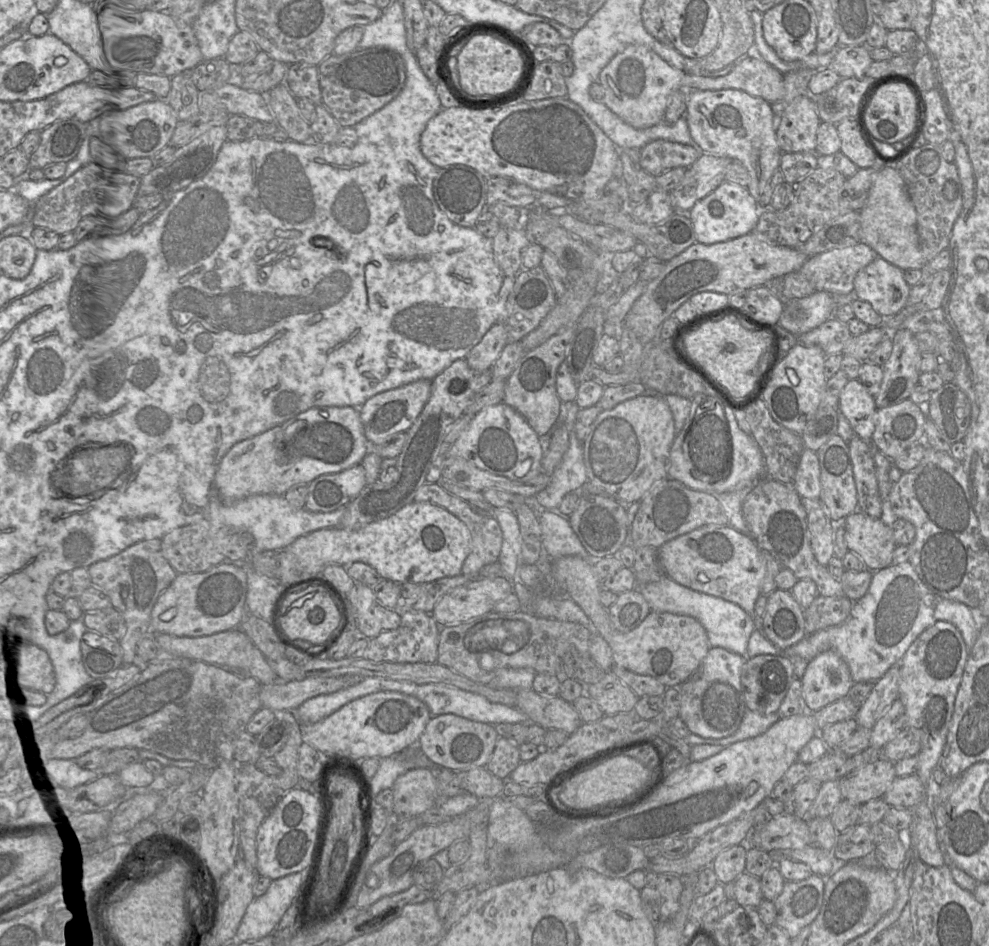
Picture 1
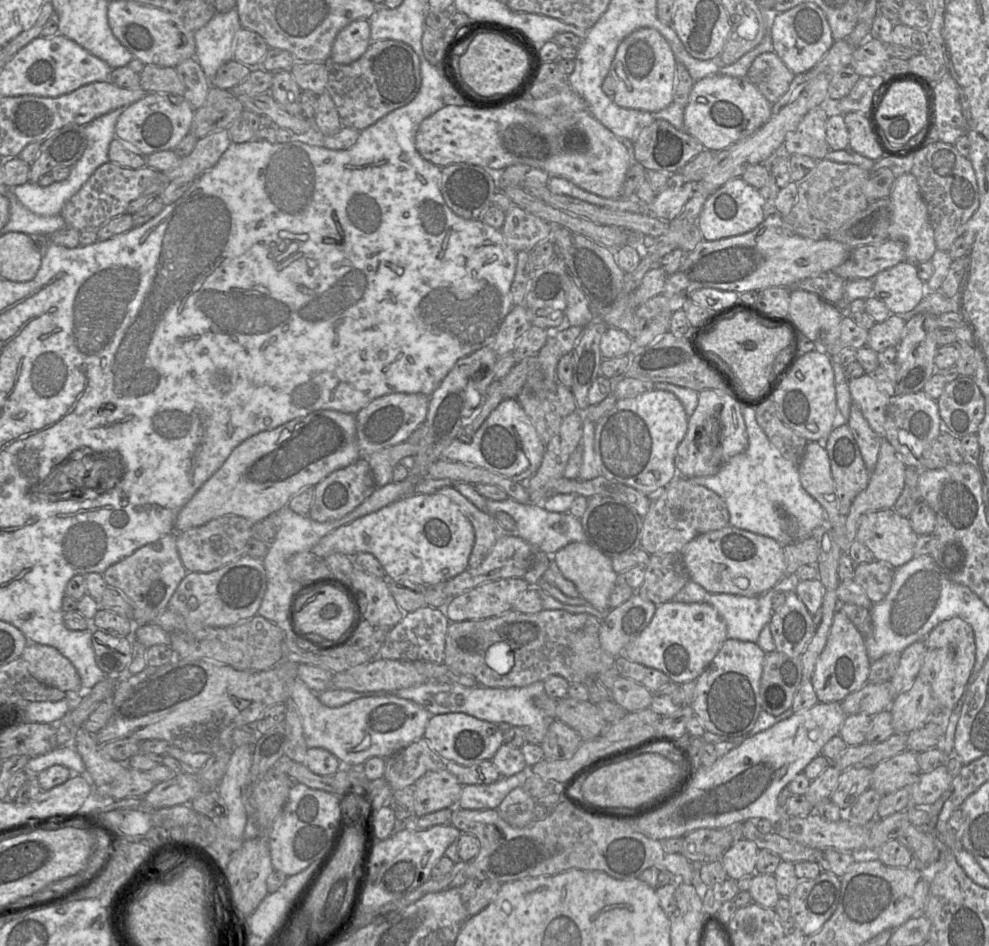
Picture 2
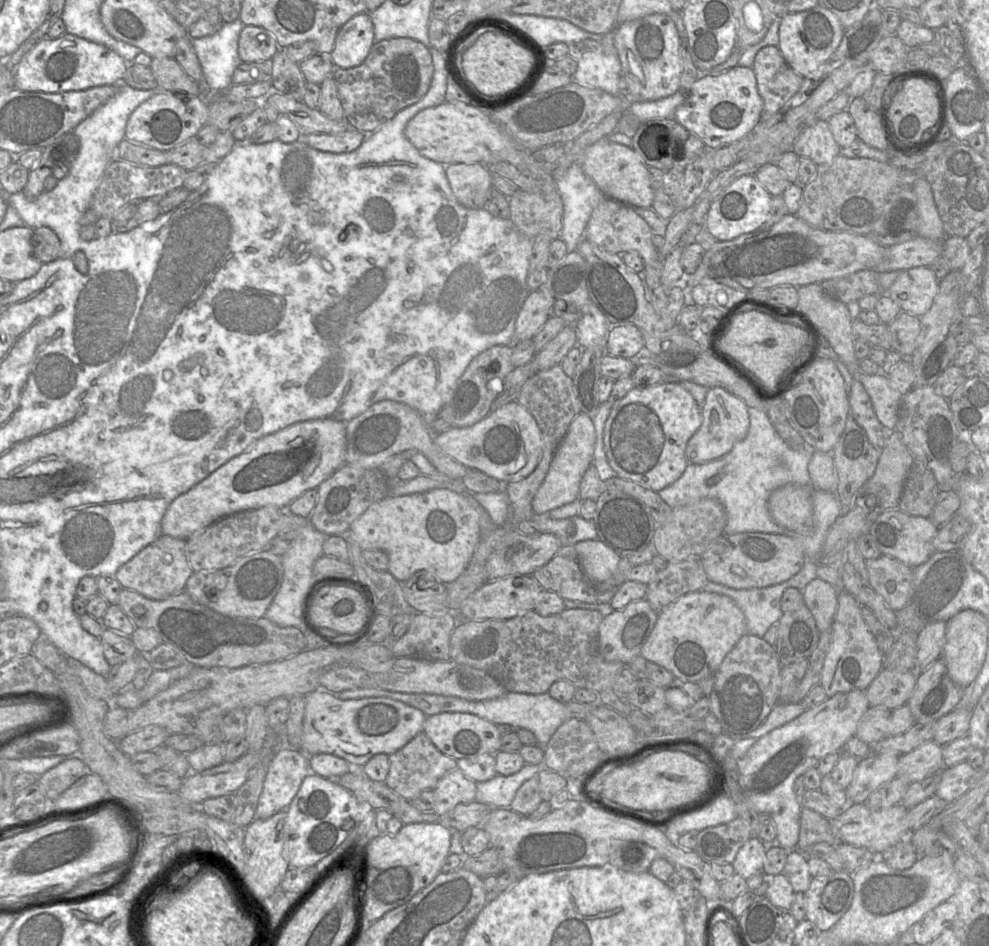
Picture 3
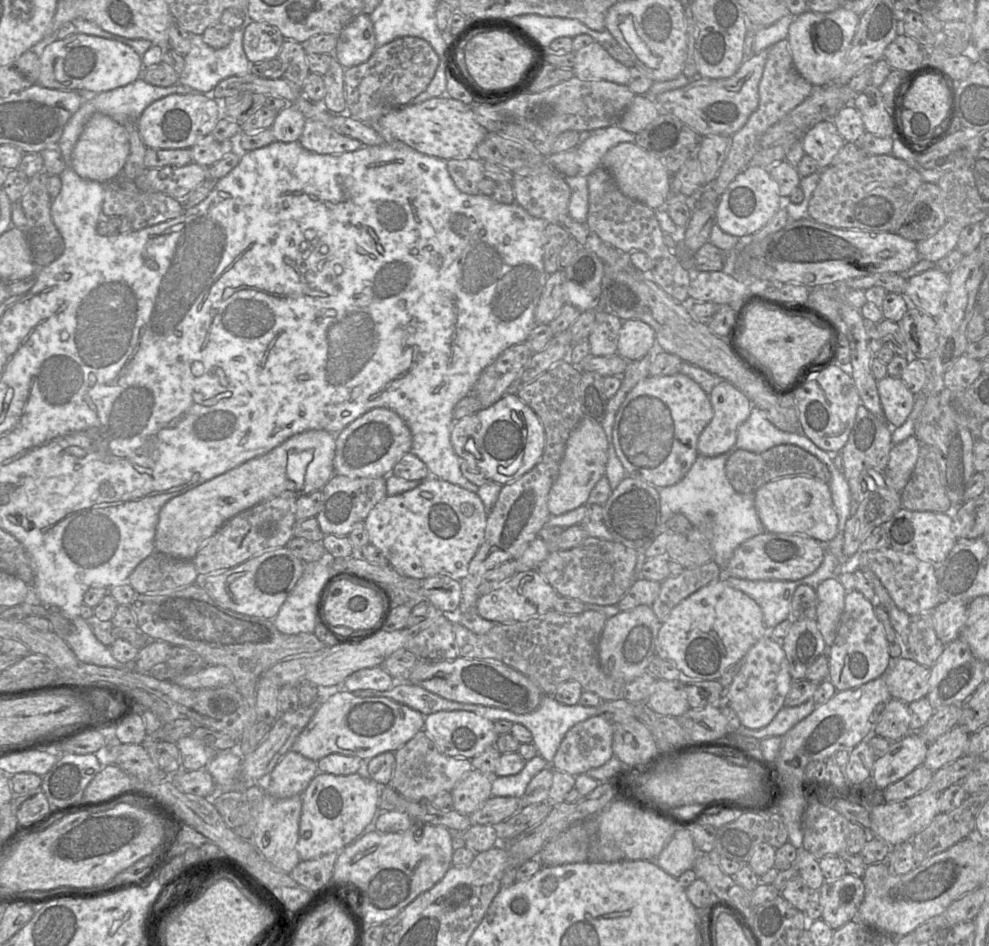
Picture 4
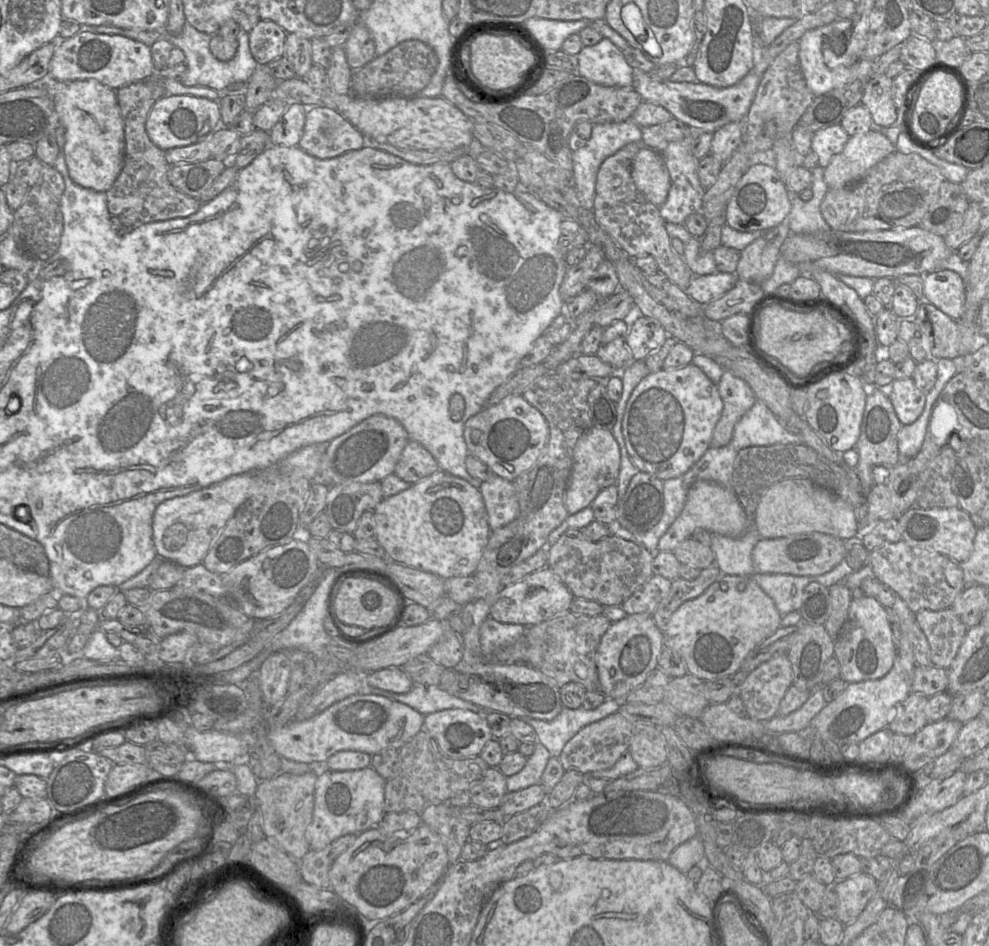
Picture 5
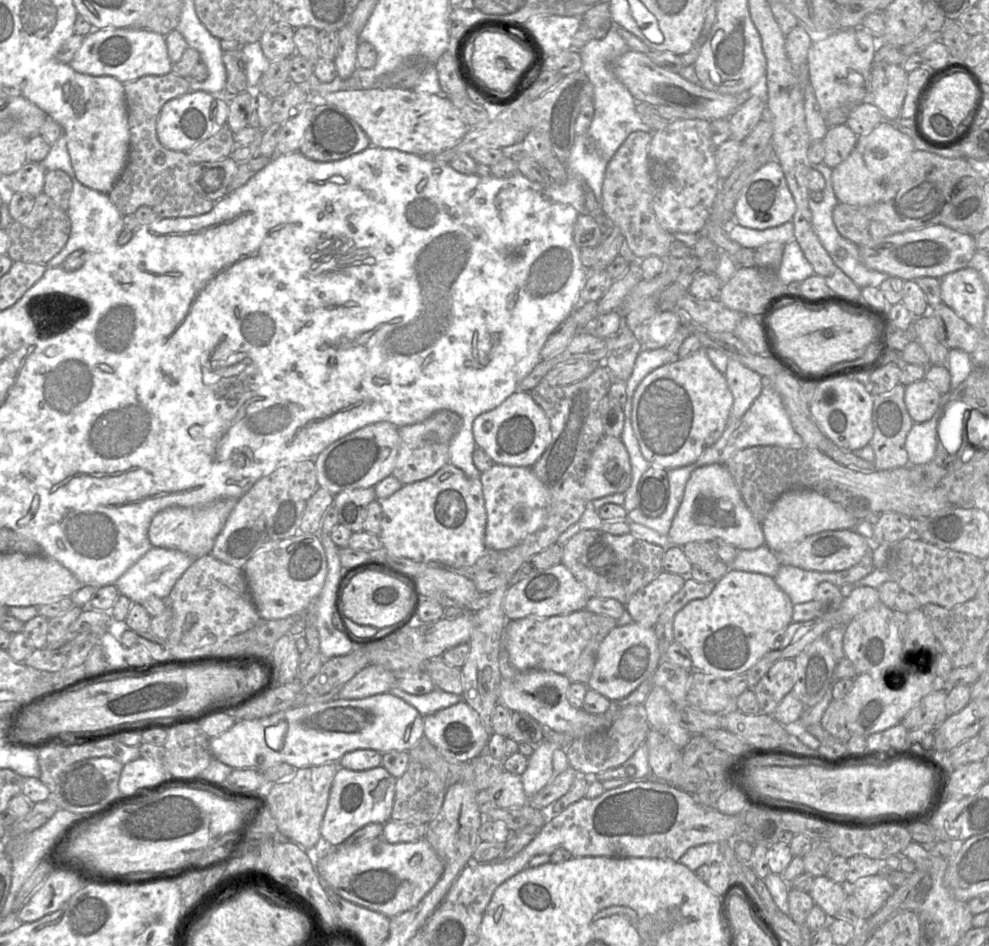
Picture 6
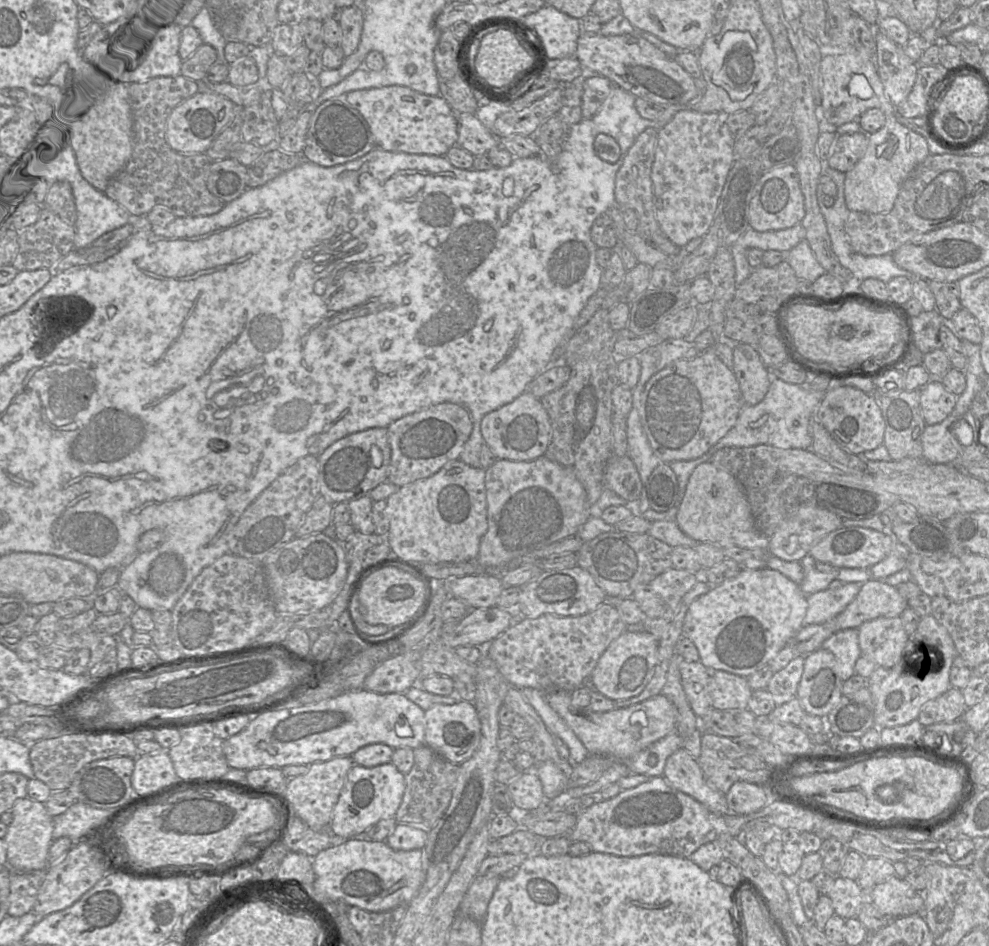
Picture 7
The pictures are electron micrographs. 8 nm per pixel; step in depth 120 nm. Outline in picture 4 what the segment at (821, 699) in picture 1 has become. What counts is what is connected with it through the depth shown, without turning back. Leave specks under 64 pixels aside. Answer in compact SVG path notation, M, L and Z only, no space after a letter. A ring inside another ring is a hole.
M857 590L848 591L835 640L829 649L828 680L837 692L859 687L883 676L894 660L889 654L883 624L874 613L874 606Z

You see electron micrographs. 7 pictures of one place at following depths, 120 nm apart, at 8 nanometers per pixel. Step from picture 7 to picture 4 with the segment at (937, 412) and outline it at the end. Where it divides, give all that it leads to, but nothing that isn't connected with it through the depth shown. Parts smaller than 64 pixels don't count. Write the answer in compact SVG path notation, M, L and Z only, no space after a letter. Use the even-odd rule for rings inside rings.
M887 375L877 381L877 388L886 421L892 428L901 426L912 412L917 396L900 377Z

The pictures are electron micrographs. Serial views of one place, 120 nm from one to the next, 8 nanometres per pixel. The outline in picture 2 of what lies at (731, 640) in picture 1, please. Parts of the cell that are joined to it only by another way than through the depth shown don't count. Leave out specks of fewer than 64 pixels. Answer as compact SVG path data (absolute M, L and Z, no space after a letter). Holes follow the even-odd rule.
M793 574L783 577L772 589L753 597L739 596L726 593L711 593L693 581L687 584L673 598L676 602L706 603L717 610L725 622L727 639L736 639L756 643L762 628L769 624L774 613L772 599L779 592L794 592L800 580Z

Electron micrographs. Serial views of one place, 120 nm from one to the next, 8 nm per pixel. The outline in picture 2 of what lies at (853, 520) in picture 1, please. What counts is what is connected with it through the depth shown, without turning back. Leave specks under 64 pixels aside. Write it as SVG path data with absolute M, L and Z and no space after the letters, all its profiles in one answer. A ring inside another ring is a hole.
M891 508L863 515L855 539L872 552L876 561L897 568L914 558L918 535L908 518Z

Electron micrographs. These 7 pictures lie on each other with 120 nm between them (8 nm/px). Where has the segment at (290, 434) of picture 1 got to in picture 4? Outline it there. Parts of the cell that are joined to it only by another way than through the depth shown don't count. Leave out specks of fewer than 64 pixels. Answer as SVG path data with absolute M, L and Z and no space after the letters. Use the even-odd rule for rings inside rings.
M324 430L299 432L268 452L170 498L159 511L155 551L193 561L201 546L242 511L284 492L300 495L322 490L334 475L335 441L336 435Z

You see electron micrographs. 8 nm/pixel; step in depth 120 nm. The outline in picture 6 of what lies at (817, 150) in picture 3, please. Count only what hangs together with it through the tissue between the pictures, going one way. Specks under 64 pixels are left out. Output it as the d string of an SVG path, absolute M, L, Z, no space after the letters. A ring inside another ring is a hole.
M845 124L830 127L822 139L825 150L823 163L831 169L839 165L852 152L858 137Z

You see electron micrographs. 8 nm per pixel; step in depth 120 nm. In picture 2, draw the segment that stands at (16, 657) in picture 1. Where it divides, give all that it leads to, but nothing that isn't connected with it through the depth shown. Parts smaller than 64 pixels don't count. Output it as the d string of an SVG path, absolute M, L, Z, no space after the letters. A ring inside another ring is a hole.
M28 643L21 658L29 672L40 682L58 688L68 695L82 692L81 680L73 664L56 648Z

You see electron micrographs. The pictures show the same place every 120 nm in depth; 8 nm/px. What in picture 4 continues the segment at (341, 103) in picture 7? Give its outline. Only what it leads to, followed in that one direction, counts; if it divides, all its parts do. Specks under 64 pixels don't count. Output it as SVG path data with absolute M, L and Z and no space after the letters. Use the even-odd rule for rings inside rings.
M306 119L298 142L310 152L321 155L353 152L363 145L357 139L343 135L320 121Z

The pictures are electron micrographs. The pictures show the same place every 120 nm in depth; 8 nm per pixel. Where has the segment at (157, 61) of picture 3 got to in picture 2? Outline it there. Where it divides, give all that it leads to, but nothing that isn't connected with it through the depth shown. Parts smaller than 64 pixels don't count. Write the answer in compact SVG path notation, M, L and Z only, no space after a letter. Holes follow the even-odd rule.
M145 64L140 74L140 87L147 93L173 94L182 96L185 86L175 67Z

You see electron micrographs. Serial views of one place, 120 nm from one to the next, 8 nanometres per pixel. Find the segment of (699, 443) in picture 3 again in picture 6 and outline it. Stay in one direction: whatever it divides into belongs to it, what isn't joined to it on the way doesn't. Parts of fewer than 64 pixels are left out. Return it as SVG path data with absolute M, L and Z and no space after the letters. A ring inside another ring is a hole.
M731 359L725 377L733 395L729 422L737 422L760 396L766 379L740 362Z

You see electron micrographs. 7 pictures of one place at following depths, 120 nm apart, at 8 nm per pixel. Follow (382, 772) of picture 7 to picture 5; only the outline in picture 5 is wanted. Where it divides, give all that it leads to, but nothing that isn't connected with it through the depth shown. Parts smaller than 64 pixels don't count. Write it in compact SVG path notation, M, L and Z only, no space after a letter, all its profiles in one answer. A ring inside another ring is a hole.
M371 766L349 771L320 769L315 783L313 819L307 829L310 850L321 850L347 834L377 827L384 816L385 780Z

